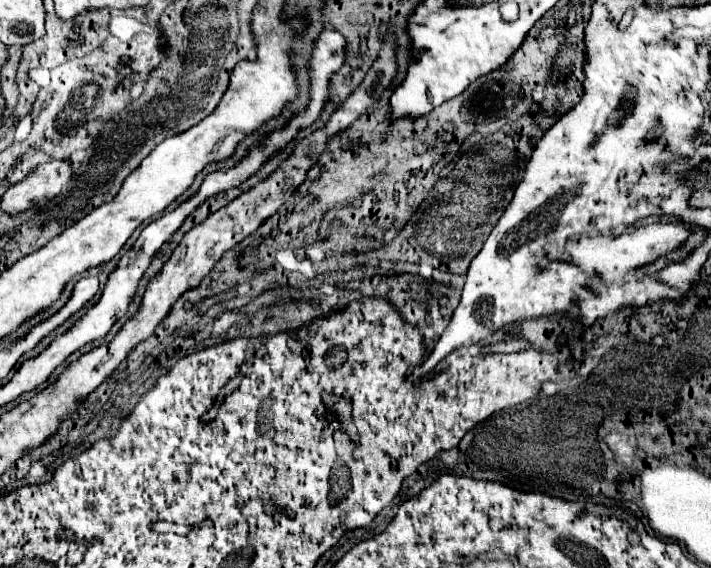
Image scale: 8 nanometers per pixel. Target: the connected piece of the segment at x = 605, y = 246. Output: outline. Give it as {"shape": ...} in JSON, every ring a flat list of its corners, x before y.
{"shape":[[647,224,647,226,637,226,635,232,631,234,621,234,617,238,605,238,605,236,591,236,583,238,573,250,573,258,579,262,595,268,605,282,617,282,623,280,623,276,639,266,645,266,659,256,671,252,673,248,681,246,689,232,681,224]]}

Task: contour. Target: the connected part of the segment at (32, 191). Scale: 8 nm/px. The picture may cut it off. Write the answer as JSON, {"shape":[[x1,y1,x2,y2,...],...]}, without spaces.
{"shape":[[51,160,35,166,21,182,13,184,1,198,1,208,9,214,33,208,39,202,47,202,57,196,73,174,73,162]]}

